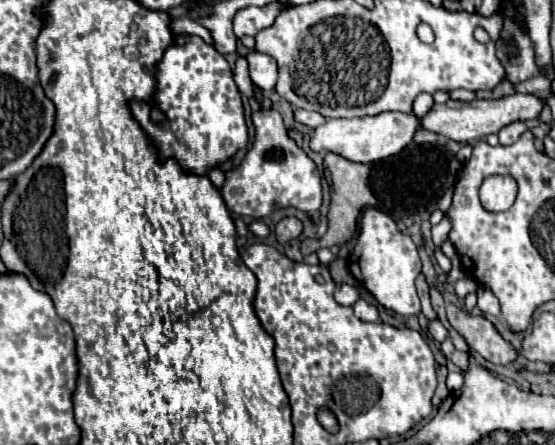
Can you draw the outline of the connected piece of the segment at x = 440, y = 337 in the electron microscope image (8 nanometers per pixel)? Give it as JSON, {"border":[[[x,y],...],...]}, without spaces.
{"border":[[[438,319],[428,321],[428,331],[430,331],[430,335],[434,337],[434,341],[438,341],[438,343],[442,343],[442,341],[448,337],[448,331],[442,327],[442,323],[440,323]]]}

